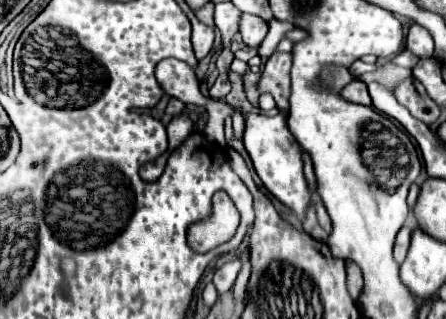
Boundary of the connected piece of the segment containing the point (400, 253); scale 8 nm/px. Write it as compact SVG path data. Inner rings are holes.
M410 219L410 221L400 229L400 233L398 233L398 237L396 237L396 245L394 245L394 261L396 261L398 265L402 265L404 259L406 259L406 251L408 251L408 243L410 243L410 233L412 233L414 225L416 225L416 223Z

